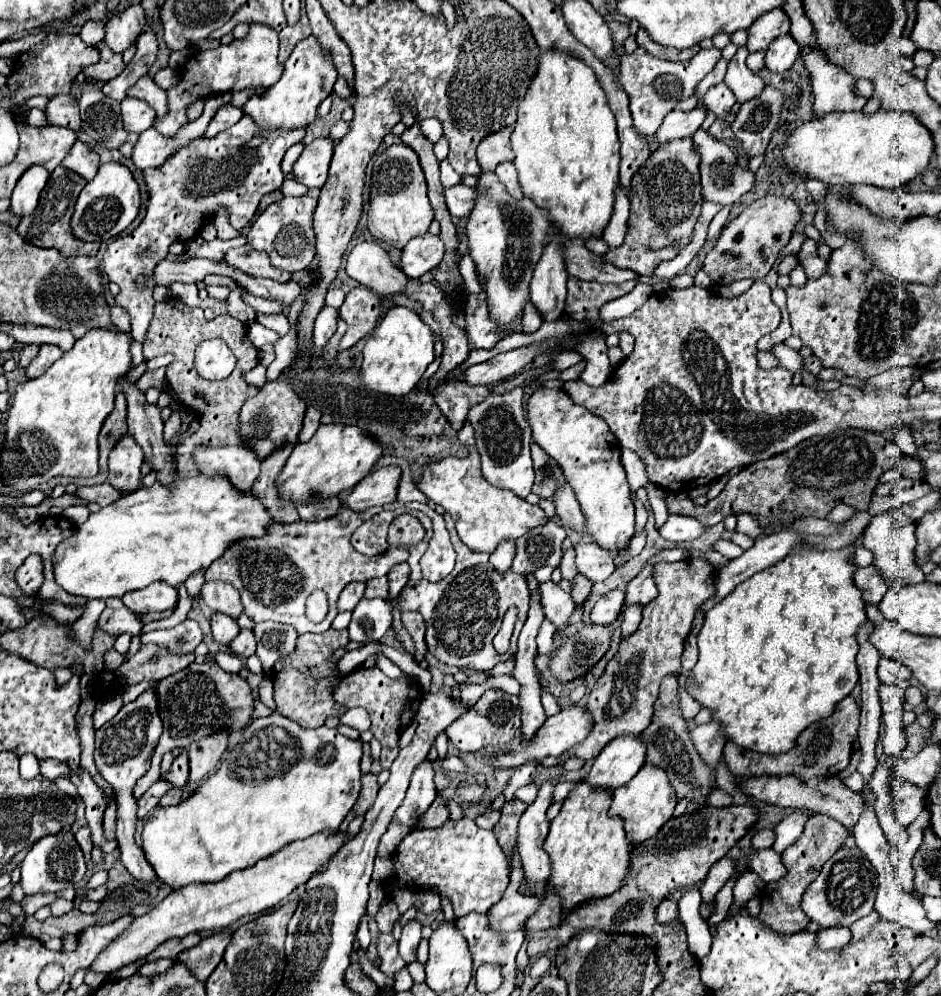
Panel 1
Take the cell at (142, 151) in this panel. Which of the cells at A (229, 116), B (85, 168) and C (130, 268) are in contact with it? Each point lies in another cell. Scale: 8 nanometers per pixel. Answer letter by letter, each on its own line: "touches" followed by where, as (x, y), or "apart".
A: touches (215, 113)
B: apart
C: touches (174, 153)

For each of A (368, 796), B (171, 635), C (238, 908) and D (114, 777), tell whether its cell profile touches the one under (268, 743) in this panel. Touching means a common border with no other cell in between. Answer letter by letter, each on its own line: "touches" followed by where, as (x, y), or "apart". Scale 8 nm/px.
A: touches (359, 790)
B: apart
C: touches (256, 861)
D: touches (148, 861)

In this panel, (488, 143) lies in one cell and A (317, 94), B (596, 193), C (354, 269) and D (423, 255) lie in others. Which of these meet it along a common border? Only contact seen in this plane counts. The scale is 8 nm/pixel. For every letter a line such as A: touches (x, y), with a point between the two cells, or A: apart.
A: apart
B: touches (511, 144)
C: apart
D: apart

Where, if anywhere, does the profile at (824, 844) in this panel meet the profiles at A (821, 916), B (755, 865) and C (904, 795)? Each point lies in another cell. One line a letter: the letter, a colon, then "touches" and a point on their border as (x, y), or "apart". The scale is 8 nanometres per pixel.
A: touches (813, 880)
B: touches (782, 875)
C: apart

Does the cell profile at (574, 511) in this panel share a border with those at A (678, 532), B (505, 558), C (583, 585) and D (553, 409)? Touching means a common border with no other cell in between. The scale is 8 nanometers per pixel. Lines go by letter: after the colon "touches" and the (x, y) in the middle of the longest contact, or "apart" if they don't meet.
A: apart
B: apart
C: apart
D: touches (579, 505)

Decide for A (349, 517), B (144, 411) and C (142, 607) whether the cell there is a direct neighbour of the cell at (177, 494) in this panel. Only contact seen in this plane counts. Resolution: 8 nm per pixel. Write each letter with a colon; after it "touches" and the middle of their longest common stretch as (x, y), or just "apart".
A: touches (238, 541)
B: touches (167, 482)
C: touches (148, 585)

